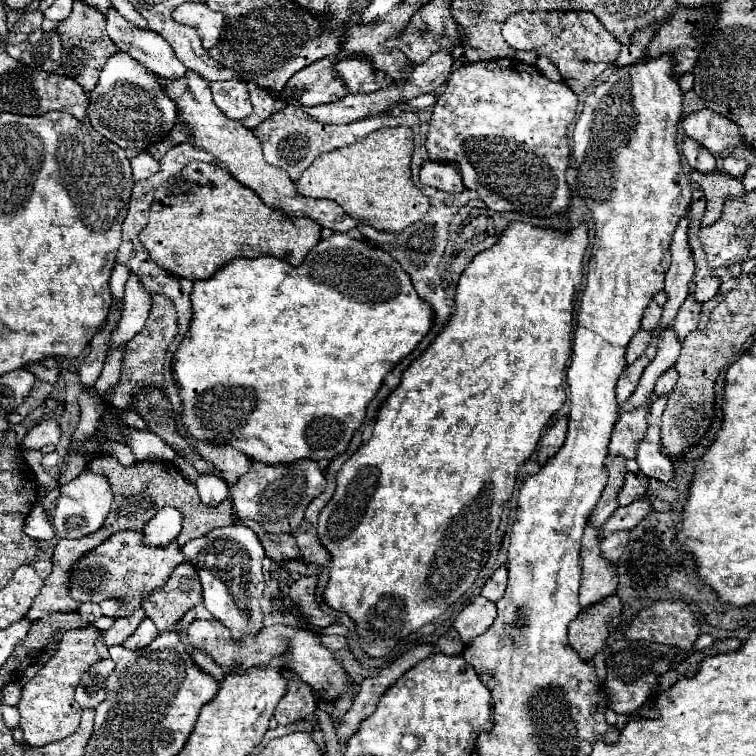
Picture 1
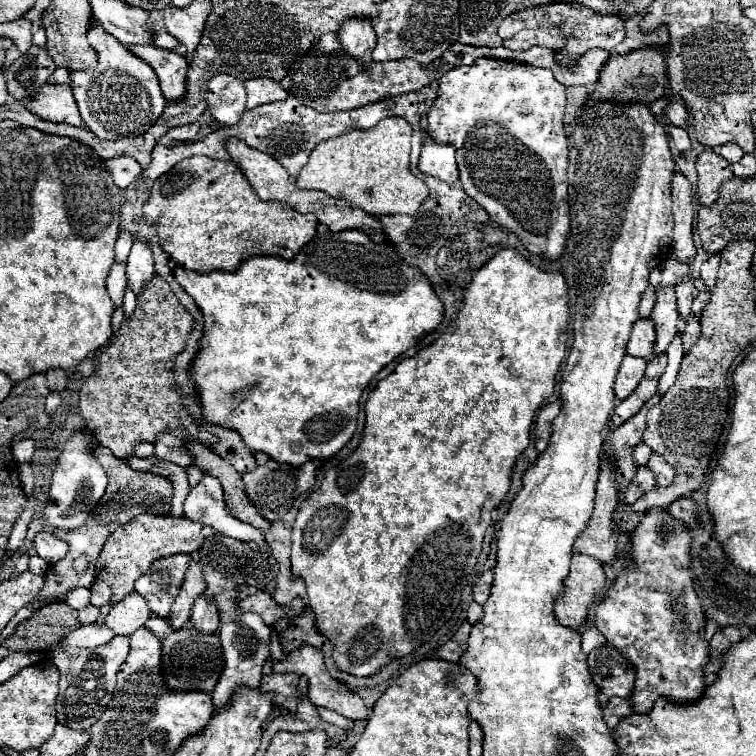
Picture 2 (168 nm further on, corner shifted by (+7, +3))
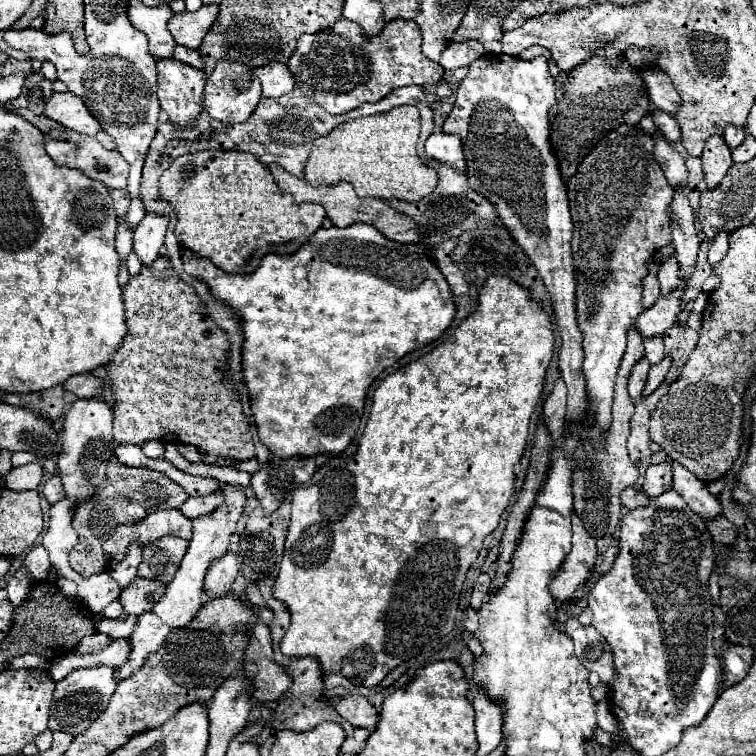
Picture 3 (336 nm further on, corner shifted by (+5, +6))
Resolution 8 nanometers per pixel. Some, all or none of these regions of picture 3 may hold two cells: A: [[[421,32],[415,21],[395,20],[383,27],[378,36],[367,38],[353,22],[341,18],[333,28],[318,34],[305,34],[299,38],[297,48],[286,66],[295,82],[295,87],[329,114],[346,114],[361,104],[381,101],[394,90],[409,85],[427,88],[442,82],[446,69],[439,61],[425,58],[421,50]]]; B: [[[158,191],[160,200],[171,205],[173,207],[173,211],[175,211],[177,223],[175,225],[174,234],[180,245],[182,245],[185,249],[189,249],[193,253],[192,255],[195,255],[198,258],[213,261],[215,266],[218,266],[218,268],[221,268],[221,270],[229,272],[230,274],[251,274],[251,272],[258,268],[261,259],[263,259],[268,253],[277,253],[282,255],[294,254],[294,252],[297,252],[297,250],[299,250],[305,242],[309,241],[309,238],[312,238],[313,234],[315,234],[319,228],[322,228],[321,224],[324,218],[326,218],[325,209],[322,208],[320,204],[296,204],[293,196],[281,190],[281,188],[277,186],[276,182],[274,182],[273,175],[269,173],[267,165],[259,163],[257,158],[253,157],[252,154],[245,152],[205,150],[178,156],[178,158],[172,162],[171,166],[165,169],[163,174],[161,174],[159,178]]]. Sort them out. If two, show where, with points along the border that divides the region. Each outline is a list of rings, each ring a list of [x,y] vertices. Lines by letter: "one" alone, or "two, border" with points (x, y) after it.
A: one
B: one

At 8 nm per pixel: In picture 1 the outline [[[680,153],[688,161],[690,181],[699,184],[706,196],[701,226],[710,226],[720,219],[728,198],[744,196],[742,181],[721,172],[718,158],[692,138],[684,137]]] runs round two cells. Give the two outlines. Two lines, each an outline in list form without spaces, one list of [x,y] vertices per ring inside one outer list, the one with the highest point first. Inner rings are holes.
[[[684,137],[680,153],[688,161],[688,168],[691,171],[698,171],[702,174],[713,174],[720,171],[718,158],[692,138]]]
[[[688,170],[690,181],[702,187],[706,196],[706,209],[702,215],[701,226],[710,226],[717,222],[722,215],[724,203],[731,197],[744,196],[745,191],[741,180],[727,176],[724,172],[702,174],[698,171]]]

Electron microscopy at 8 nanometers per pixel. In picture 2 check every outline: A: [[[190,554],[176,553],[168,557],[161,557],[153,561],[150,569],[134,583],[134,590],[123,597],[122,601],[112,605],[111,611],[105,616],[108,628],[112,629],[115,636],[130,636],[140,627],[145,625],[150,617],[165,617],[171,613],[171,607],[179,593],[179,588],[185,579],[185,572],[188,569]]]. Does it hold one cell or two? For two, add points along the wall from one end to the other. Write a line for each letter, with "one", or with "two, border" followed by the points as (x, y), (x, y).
A: two, border (134, 590), (144, 598), (152, 615)

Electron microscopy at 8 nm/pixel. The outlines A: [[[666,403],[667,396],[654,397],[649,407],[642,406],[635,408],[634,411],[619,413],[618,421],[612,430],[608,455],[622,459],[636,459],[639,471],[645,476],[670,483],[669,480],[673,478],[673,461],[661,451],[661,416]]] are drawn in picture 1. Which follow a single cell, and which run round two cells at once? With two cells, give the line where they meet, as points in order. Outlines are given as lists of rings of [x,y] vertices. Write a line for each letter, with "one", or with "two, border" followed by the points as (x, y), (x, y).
A: two, border (649, 407), (646, 413), (647, 427), (644, 435), (635, 447), (635, 458)

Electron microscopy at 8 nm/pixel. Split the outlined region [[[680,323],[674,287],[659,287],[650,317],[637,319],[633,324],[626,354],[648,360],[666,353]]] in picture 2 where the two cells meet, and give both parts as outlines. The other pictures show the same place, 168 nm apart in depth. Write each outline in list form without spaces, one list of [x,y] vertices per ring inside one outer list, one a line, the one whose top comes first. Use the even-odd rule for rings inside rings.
[[[659,287],[656,290],[656,301],[650,315],[656,331],[656,343],[653,346],[652,356],[666,353],[671,341],[674,341],[678,326],[681,323],[676,291],[674,287]]]
[[[650,317],[637,319],[627,342],[626,354],[648,360],[652,356],[655,343],[656,331],[652,319]]]

